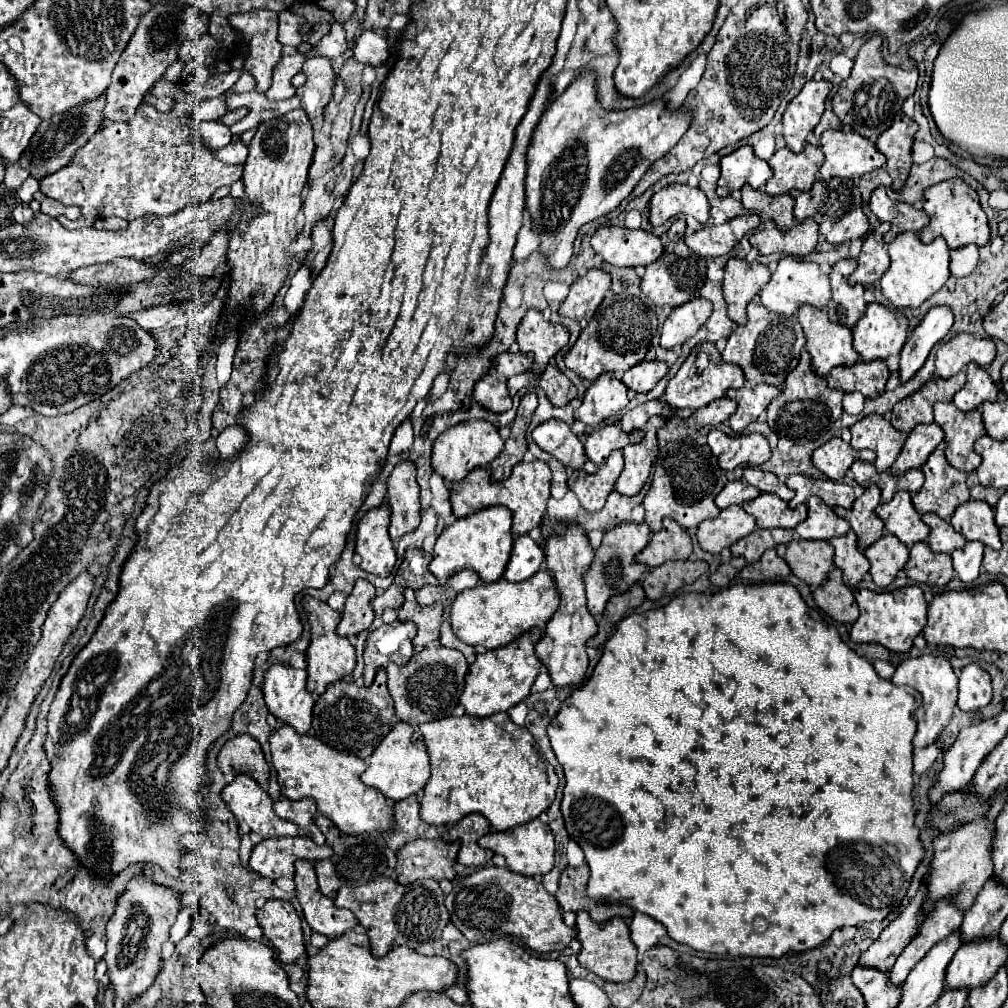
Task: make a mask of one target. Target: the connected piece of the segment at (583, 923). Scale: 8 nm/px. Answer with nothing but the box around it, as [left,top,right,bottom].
[575,911,637,981]

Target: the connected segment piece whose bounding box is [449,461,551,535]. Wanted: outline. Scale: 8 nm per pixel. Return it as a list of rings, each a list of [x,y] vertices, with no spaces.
[[[521,461],[513,467],[511,477],[505,481],[491,481],[491,473],[487,469],[477,467],[465,479],[453,481],[449,485],[451,493],[449,501],[453,505],[453,515],[457,519],[469,517],[491,505],[505,505],[513,513],[513,533],[523,535],[541,525],[541,517],[545,515],[549,499],[549,483],[551,483],[551,471],[545,461],[531,461],[531,463]]]

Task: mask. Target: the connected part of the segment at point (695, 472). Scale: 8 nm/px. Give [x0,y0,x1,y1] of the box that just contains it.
[643,427,725,531]

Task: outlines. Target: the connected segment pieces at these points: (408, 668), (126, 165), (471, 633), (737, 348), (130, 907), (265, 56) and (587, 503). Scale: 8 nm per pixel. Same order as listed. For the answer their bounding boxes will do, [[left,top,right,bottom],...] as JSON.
[[387,645,469,743],[41,81,243,229],[451,573,559,649],[721,301,805,387],[103,873,181,1005],[227,9,283,93],[567,451,623,511]]

